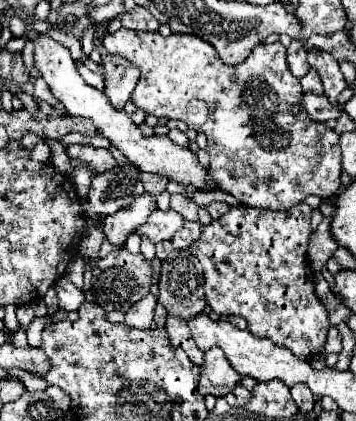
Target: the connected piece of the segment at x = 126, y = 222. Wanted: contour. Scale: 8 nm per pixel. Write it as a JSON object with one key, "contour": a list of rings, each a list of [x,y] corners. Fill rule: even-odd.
{"contour":[[[146,192],[146,194],[138,196],[132,204],[124,206],[122,210],[118,210],[118,214],[106,216],[104,218],[104,226],[102,226],[102,232],[104,232],[106,240],[110,244],[114,244],[114,246],[122,246],[126,242],[126,238],[142,222],[146,222],[146,218],[150,216],[152,210],[156,210],[156,202]]]}

